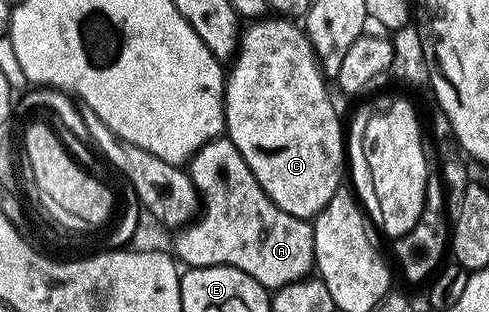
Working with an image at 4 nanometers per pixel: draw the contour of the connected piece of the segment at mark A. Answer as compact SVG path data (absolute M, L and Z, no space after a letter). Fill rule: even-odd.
M220 138L201 146L189 161L189 171L199 192L201 211L173 236L174 255L188 269L236 267L268 290L284 288L312 275L315 267L312 221L285 214L261 190L261 182L253 178L249 162L241 158L241 150L231 140Z

